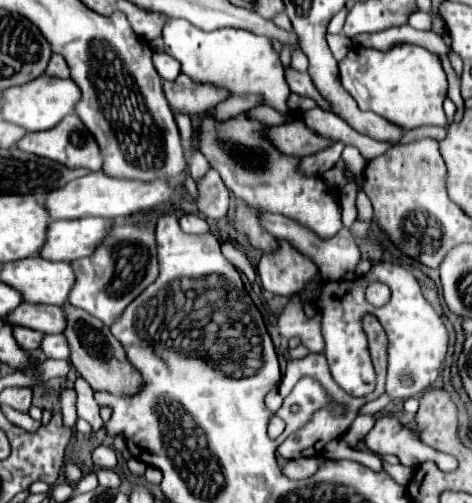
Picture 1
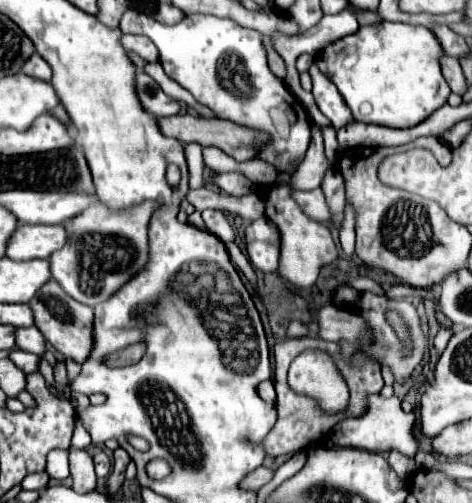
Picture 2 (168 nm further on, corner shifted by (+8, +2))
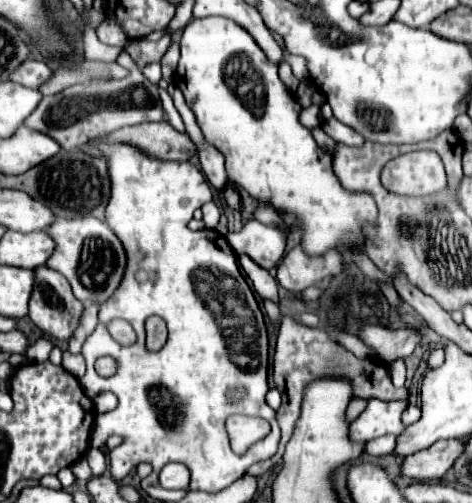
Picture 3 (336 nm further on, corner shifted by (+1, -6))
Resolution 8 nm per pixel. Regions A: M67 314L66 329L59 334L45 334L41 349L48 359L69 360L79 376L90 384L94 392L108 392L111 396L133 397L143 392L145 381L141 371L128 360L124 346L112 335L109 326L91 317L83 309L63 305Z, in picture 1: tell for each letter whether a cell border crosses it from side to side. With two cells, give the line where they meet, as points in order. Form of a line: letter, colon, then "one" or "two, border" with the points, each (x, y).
A: two, border (65, 334), (70, 346), (70, 359)

